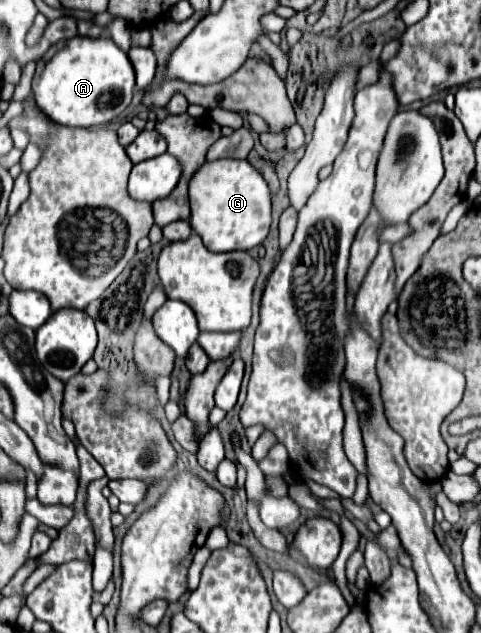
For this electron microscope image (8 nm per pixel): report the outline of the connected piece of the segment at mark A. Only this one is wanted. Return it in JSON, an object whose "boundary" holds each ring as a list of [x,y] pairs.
{"boundary":[[[83,38],[59,42],[45,52],[33,78],[33,96],[43,114],[63,126],[91,128],[117,118],[131,102],[135,70],[127,54],[109,38]]]}

